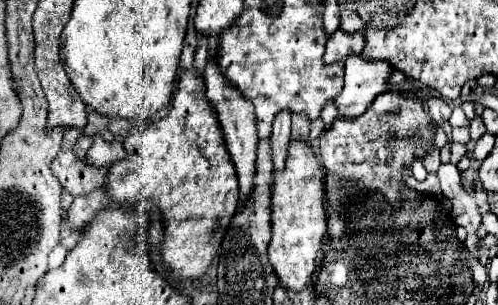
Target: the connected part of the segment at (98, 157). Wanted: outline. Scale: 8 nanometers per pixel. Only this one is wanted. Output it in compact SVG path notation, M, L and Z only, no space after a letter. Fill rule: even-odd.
M95 135L95 141L87 153L87 159L89 163L97 165L97 167L109 167L111 163L119 161L119 159L125 159L127 153L125 149L115 141L115 143L107 143L103 141L101 135Z

